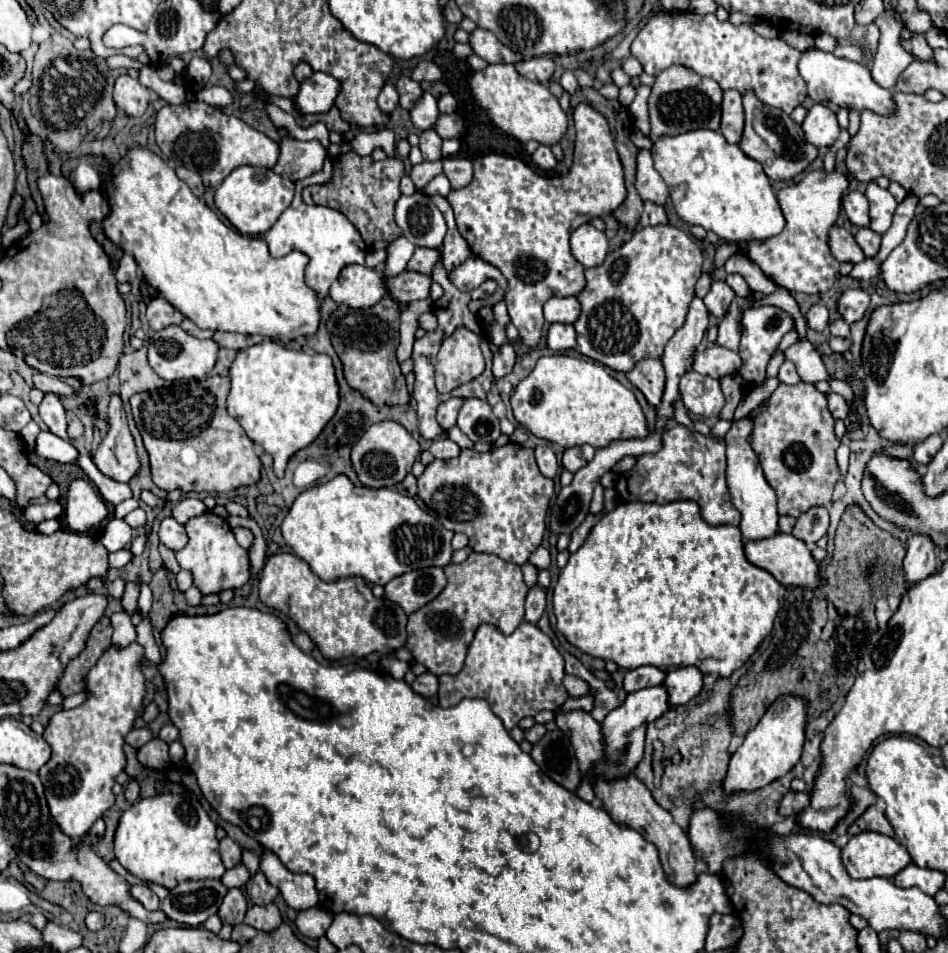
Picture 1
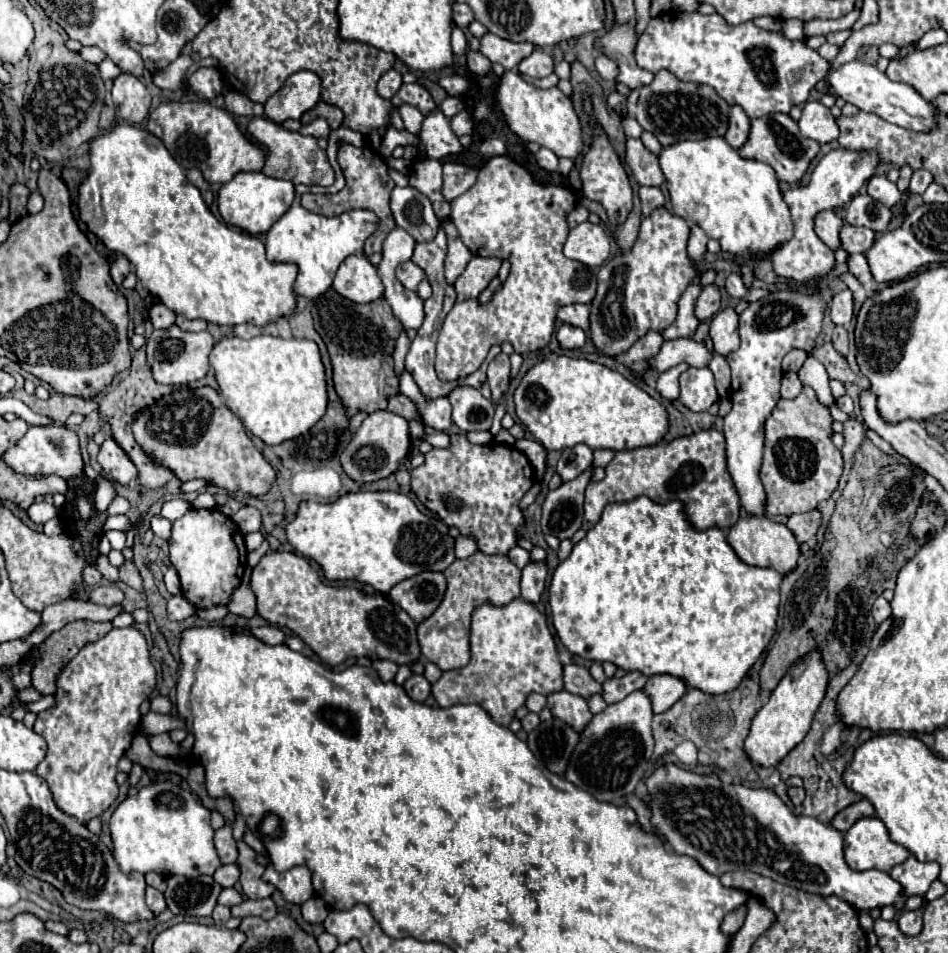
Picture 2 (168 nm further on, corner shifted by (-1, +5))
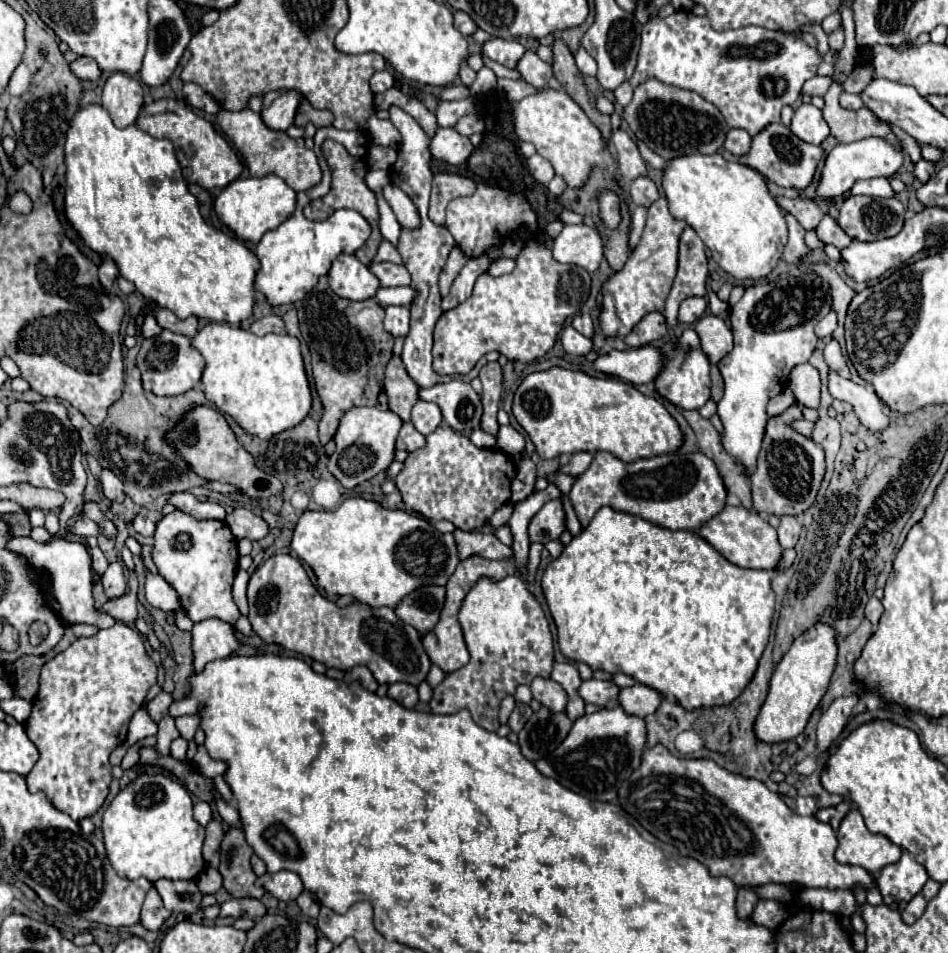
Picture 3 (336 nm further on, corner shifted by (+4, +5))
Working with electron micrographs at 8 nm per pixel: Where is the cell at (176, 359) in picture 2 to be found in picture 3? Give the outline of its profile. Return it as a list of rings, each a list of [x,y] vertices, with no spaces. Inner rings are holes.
[[[163,331],[161,335],[143,341],[139,355],[137,355],[137,367],[141,371],[143,387],[147,391],[155,395],[181,395],[199,383],[203,369],[205,369],[205,359],[191,345],[191,337]]]

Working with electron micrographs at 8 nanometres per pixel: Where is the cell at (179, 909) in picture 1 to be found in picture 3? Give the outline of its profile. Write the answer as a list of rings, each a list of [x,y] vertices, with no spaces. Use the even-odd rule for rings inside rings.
[[[159,879],[153,883],[159,891],[165,907],[169,911],[179,911],[183,915],[193,915],[201,909],[203,893],[199,891],[195,881],[173,881],[173,879]]]

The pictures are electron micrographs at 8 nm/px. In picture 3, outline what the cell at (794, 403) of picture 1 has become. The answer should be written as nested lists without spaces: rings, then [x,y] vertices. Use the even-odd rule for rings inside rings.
[[[793,403],[781,415],[769,417],[763,447],[757,459],[757,469],[751,475],[753,507],[757,513],[769,515],[801,515],[815,501],[825,475],[825,451],[809,437],[797,433],[791,423],[803,419],[803,405]]]

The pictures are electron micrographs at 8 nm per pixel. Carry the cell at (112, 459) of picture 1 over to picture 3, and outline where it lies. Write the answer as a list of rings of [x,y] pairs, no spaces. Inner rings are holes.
[[[103,469],[99,481],[103,485],[103,493],[105,493],[107,499],[119,501],[119,503],[123,501],[123,497],[125,497],[125,493],[123,493],[123,481],[111,469]]]

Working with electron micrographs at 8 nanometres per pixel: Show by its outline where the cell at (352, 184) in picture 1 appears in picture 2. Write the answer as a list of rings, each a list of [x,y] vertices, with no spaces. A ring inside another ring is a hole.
[[[348,143],[338,145],[338,163],[344,171],[346,187],[342,191],[338,191],[336,195],[306,193],[306,195],[302,195],[302,205],[308,211],[320,213],[324,217],[340,215],[340,213],[350,211],[350,209],[370,209],[370,211],[374,211],[380,219],[380,229],[372,237],[368,237],[368,243],[364,245],[364,253],[366,253],[366,257],[370,257],[372,253],[380,253],[382,243],[386,239],[386,233],[396,227],[396,223],[392,219],[392,211],[390,211],[390,191],[394,189],[394,181],[388,177],[388,165],[384,163],[384,159],[378,153],[374,153],[370,149],[358,149],[358,147],[348,145]]]

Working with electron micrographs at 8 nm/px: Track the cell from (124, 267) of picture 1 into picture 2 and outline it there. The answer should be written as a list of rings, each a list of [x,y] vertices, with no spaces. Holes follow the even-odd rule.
[[[118,255],[118,259],[110,265],[110,275],[112,275],[114,283],[120,287],[128,273],[130,273],[130,261],[124,255]]]

